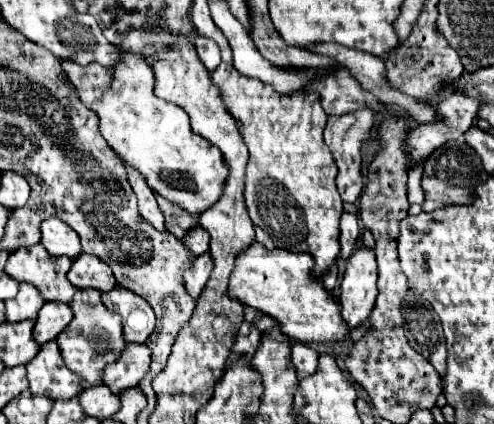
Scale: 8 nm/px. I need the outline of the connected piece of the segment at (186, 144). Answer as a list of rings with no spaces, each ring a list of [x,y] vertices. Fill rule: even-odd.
[[[127,52],[123,64],[117,64],[115,68],[63,62],[63,70],[83,104],[97,112],[101,134],[107,144],[127,166],[135,168],[145,178],[153,192],[179,204],[189,214],[201,214],[221,198],[229,172],[223,154],[211,142],[191,132],[187,114],[179,106],[159,100],[153,94],[155,78],[149,62],[141,54]],[[149,100],[157,100],[155,110]]]

